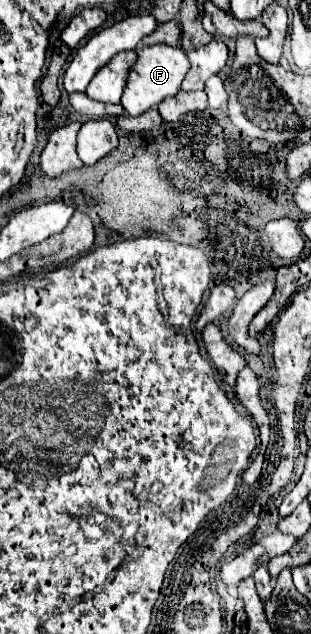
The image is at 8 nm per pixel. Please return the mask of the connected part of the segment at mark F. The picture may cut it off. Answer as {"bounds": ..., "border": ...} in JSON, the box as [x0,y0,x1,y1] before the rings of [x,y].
{"bounds":[122,44,190,116],"border":[[[156,44],[150,48],[140,48],[138,50],[138,62],[130,72],[128,84],[124,88],[124,96],[122,96],[122,106],[130,116],[140,116],[146,110],[158,106],[164,98],[176,96],[180,92],[180,84],[184,80],[184,76],[190,70],[190,60],[186,56],[184,50],[180,48],[172,48],[166,44]]]}

